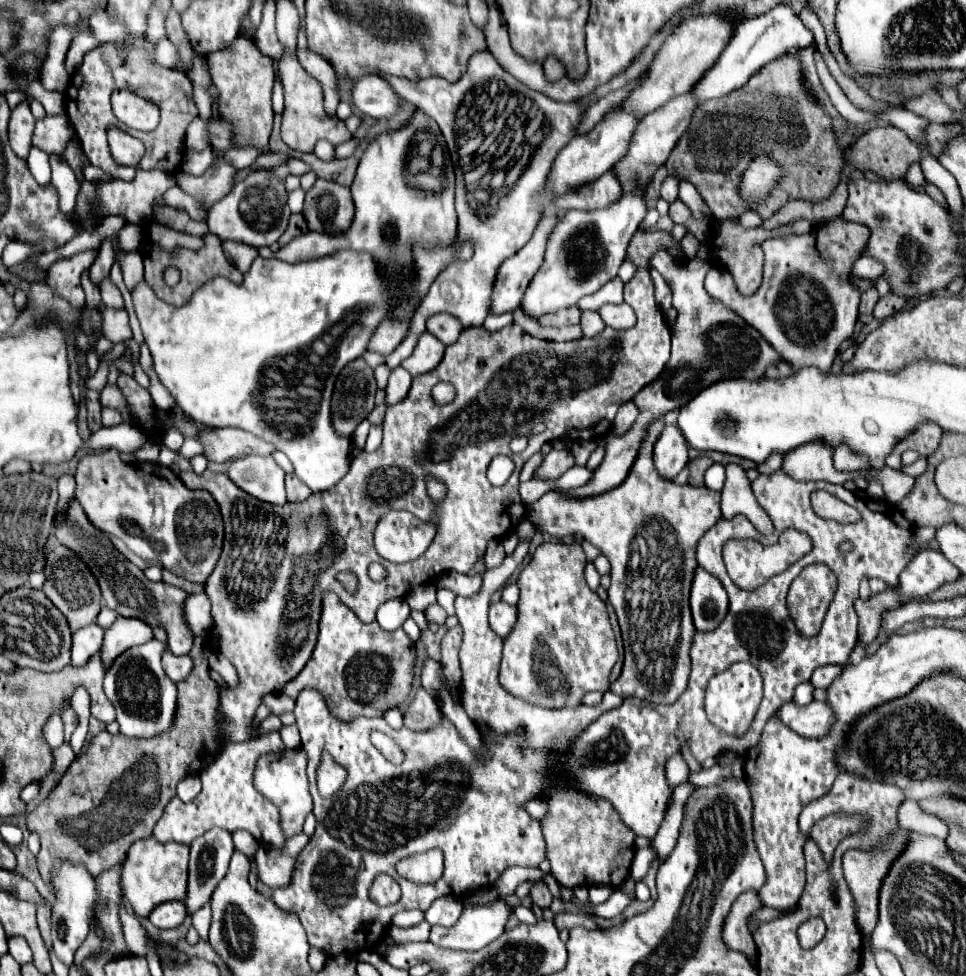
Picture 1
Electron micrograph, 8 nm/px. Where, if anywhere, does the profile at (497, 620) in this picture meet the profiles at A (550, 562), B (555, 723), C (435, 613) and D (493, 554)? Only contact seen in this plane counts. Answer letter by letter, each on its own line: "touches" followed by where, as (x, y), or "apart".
A: touches (515, 623)
B: touches (489, 622)
C: apart
D: apart

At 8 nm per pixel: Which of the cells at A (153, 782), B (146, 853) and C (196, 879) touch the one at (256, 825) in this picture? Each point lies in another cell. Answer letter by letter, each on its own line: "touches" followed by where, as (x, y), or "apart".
A: touches (162, 813)
B: touches (169, 841)
C: touches (210, 829)

